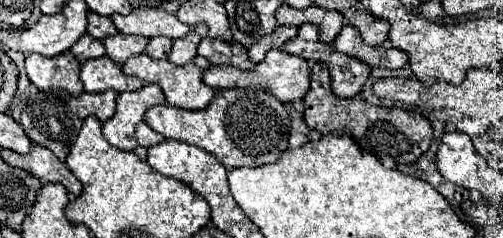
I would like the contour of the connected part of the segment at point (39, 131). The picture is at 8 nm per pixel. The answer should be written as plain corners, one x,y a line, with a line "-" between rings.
61,89
39,91
25,99
19,123
33,143
49,147
61,161
65,161
67,153
71,151
71,147
79,135
83,119
89,115
97,115
97,119
101,123
105,123
115,111
115,99
117,99
117,91
111,91
111,89
103,91
103,93
85,93
83,91
77,97
67,95
67,91
61,91

